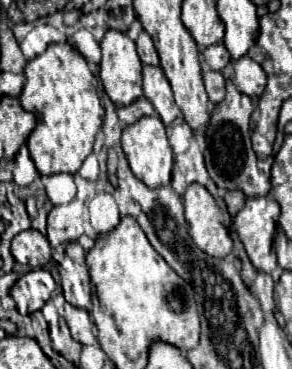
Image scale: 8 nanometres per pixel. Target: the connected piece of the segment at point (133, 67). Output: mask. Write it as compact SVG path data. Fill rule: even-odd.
M109 30L101 40L101 64L99 78L111 102L115 106L129 106L143 96L141 84L141 60L135 50L135 42L127 34Z

